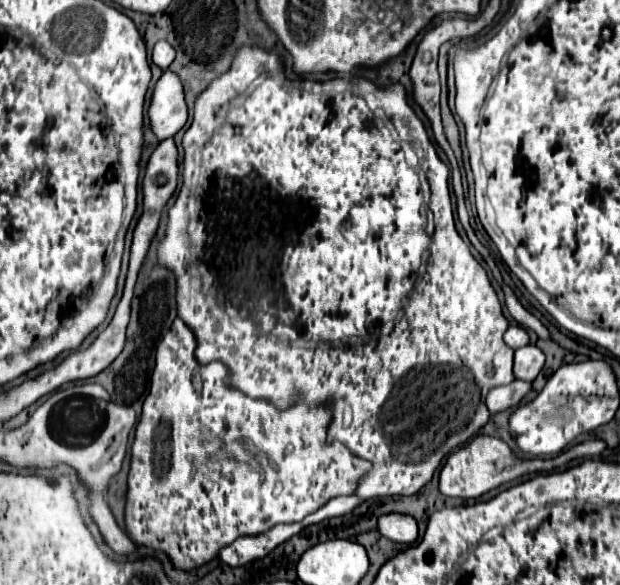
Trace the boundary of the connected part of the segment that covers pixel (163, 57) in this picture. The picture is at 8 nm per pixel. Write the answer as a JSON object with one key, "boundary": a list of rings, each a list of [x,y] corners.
{"boundary":[[[158,41],[154,45],[154,51],[152,51],[152,61],[162,69],[166,71],[170,67],[170,63],[174,61],[176,53],[174,53],[174,47],[168,43],[168,41]]]}

